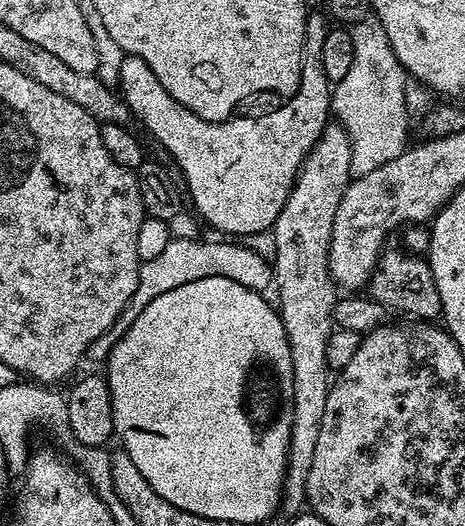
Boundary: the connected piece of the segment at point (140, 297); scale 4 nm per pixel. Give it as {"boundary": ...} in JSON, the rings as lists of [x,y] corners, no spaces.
{"boundary":[[[172,238],[169,246],[165,247],[165,251],[161,255],[140,262],[137,291],[133,291],[130,306],[124,309],[122,315],[115,320],[113,327],[109,331],[105,331],[105,335],[98,337],[87,348],[85,357],[88,362],[90,360],[102,362],[106,358],[112,342],[121,335],[125,335],[125,331],[129,331],[129,327],[133,327],[133,319],[137,319],[137,315],[141,315],[141,311],[145,311],[145,307],[153,299],[157,299],[159,295],[171,291],[174,287],[196,282],[197,279],[227,278],[235,283],[240,283],[249,290],[257,290],[262,293],[270,290],[274,282],[274,270],[266,258],[257,254],[246,244],[231,239],[219,239],[223,241],[213,242],[203,240],[198,238]]]}

